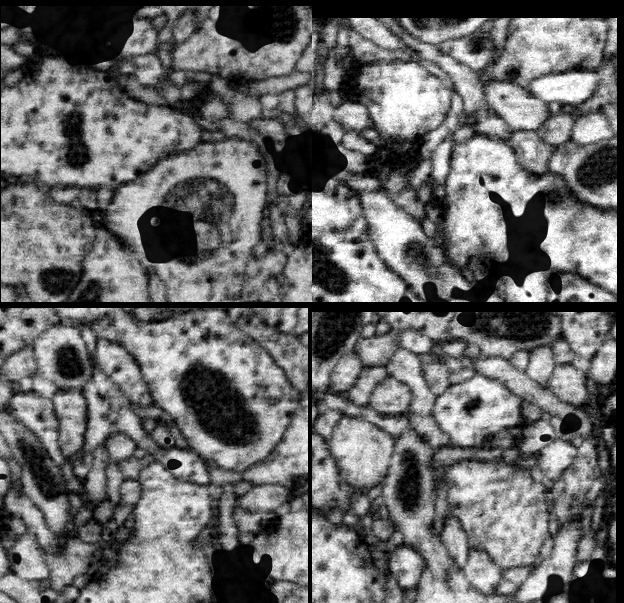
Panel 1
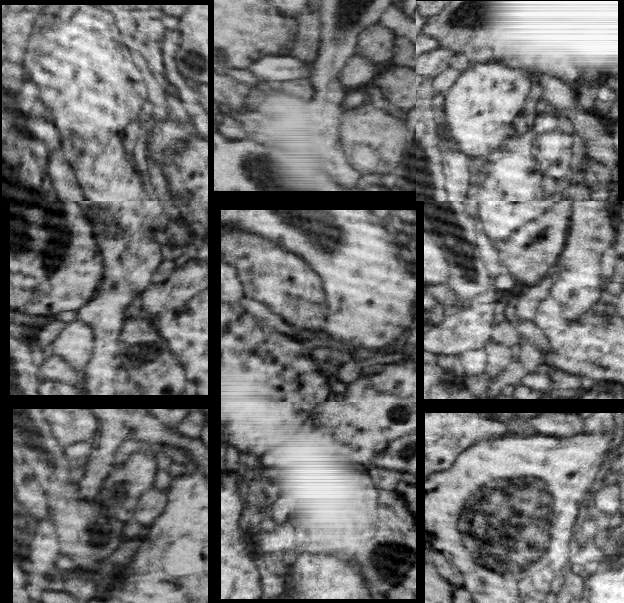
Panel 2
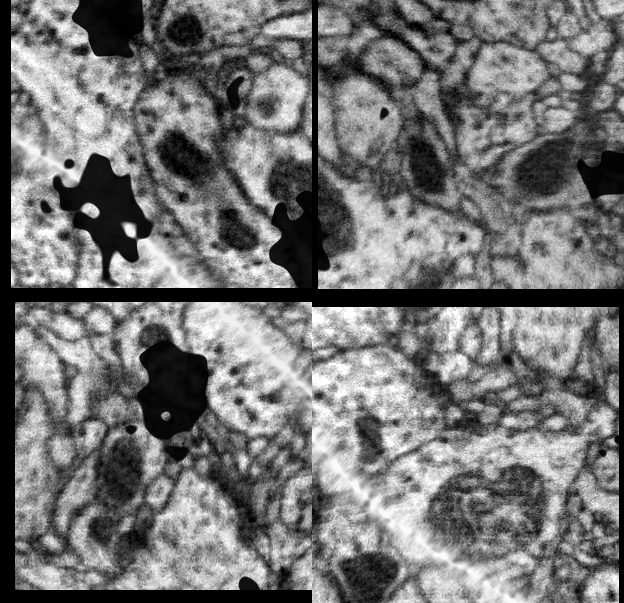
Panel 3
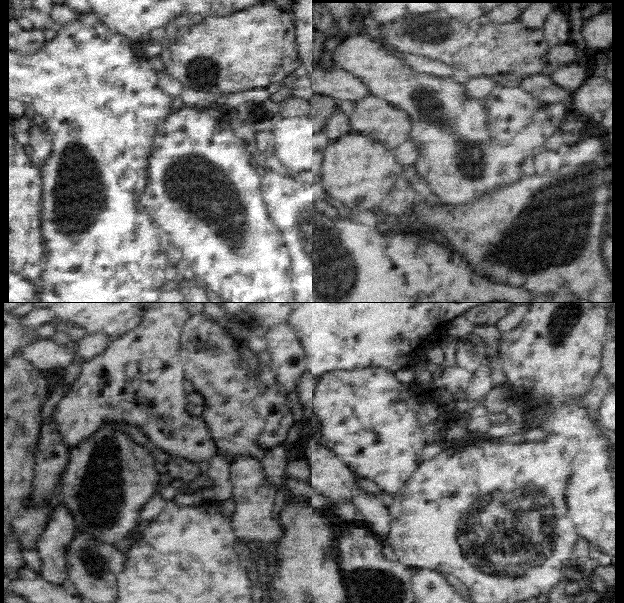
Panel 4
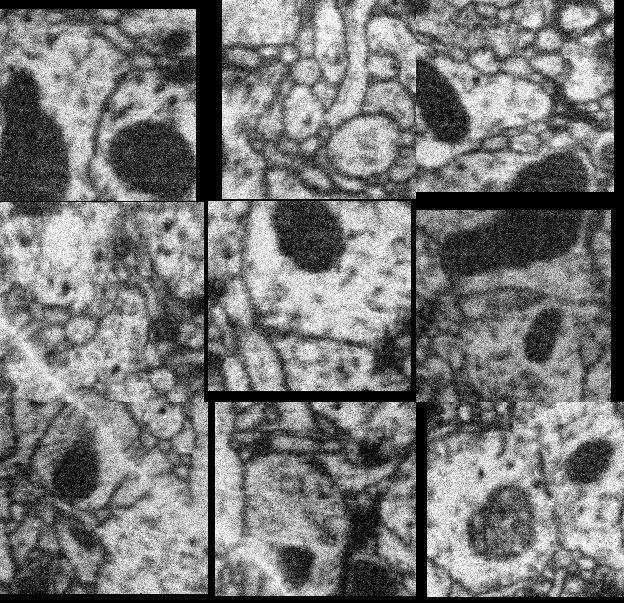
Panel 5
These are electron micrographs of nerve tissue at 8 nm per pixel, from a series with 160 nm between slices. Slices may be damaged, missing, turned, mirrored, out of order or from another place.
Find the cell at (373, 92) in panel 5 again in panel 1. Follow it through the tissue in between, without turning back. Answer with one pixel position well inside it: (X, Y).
(392, 397)

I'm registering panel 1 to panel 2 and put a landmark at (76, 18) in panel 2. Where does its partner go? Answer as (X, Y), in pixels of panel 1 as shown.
(382, 55)

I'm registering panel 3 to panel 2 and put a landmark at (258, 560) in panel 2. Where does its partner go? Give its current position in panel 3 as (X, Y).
(256, 570)

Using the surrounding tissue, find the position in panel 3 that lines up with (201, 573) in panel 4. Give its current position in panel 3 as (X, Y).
(221, 564)

